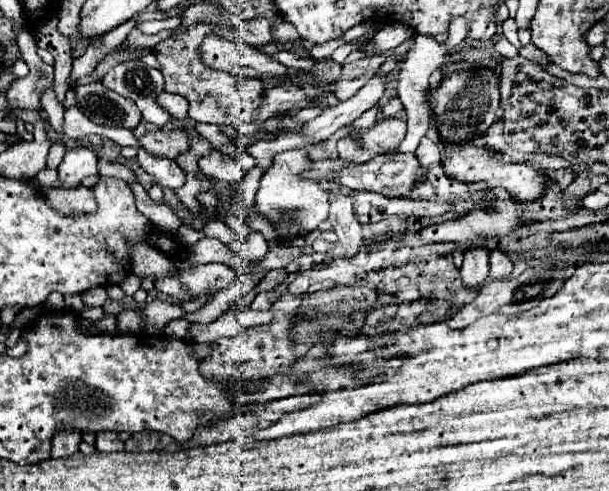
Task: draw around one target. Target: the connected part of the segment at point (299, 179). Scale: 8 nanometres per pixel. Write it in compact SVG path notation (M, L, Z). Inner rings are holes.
M287 150L273 158L271 166L261 178L255 204L259 214L265 216L279 234L300 234L302 228L315 230L329 216L329 192L323 190L317 180L303 176L303 172L311 168L311 164L313 162L309 160L307 150Z

